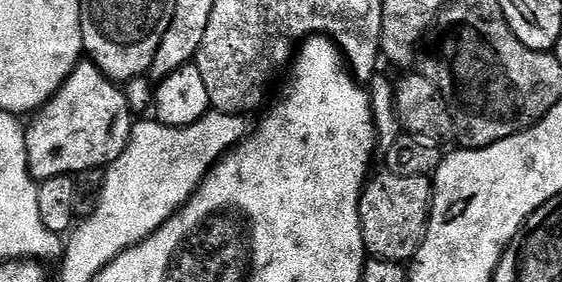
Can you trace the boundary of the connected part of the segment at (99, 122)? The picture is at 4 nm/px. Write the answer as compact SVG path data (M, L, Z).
M88 59L74 67L64 85L41 106L33 119L25 129L25 150L29 172L38 182L52 177L84 175L112 165L125 152L135 124L124 88L110 81L105 72Z

